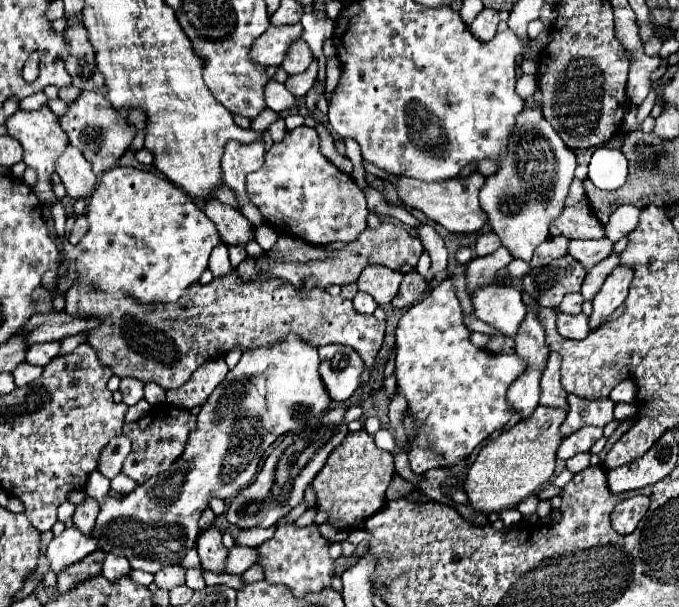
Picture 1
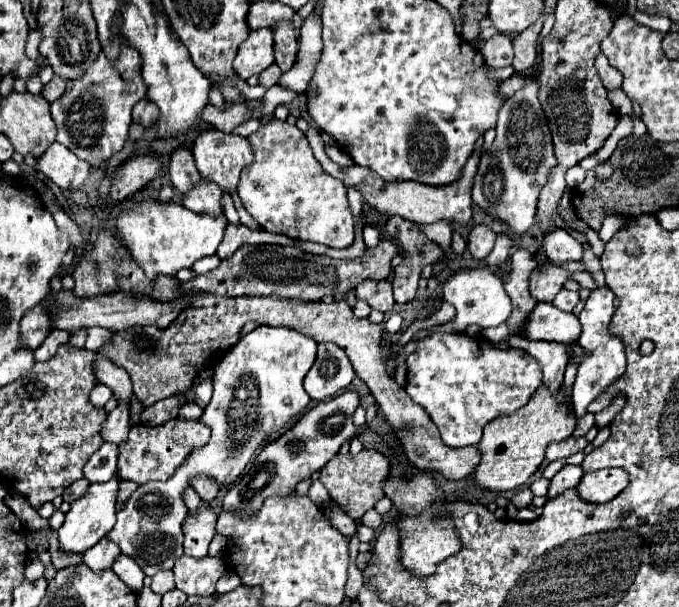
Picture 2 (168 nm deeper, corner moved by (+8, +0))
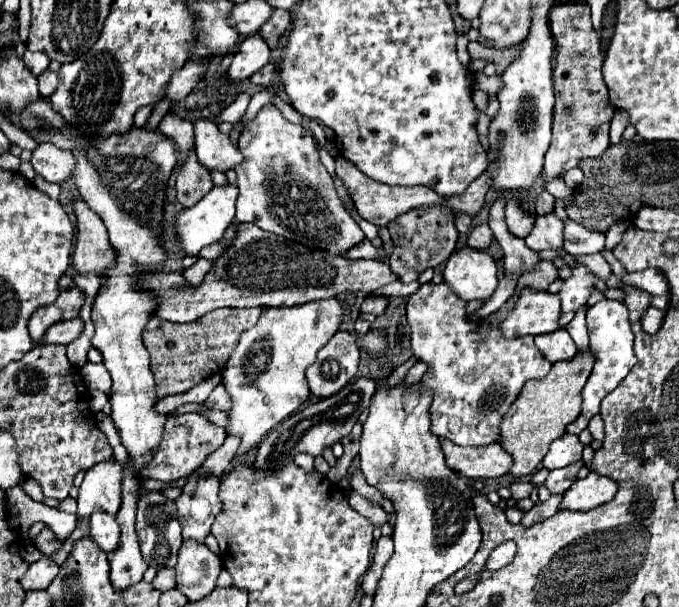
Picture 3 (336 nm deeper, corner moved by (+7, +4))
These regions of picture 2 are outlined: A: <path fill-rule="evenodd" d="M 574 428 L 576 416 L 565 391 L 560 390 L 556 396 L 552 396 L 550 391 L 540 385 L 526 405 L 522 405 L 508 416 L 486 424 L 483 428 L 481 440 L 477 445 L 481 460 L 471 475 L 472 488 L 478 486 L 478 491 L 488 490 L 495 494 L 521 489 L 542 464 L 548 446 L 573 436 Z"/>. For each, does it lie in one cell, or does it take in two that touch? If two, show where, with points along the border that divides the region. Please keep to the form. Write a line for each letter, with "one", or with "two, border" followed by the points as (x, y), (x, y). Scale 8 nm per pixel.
A: one

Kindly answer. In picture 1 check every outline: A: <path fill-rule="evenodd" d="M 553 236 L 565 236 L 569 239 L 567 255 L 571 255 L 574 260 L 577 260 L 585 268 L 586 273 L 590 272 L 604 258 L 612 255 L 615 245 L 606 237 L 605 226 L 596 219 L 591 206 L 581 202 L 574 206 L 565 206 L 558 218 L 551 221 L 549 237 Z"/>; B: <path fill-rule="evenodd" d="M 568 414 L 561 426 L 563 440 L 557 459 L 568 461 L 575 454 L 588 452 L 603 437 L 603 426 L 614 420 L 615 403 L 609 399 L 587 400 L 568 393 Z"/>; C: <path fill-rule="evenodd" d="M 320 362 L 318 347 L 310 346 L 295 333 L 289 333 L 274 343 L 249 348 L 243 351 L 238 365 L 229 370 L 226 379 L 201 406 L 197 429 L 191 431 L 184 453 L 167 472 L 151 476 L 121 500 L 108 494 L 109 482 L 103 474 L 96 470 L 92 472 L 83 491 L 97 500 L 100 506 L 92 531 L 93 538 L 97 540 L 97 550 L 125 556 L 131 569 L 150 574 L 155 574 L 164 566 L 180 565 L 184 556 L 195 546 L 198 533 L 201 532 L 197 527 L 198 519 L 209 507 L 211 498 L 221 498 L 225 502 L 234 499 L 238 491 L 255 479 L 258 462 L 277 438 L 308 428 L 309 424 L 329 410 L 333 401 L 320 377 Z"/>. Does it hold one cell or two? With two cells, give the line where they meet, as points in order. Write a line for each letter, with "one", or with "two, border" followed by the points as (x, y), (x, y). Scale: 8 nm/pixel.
A: two, border (605, 237), (587, 238), (569, 240)
B: two, border (602, 427), (598, 425), (584, 425), (563, 437)
C: one

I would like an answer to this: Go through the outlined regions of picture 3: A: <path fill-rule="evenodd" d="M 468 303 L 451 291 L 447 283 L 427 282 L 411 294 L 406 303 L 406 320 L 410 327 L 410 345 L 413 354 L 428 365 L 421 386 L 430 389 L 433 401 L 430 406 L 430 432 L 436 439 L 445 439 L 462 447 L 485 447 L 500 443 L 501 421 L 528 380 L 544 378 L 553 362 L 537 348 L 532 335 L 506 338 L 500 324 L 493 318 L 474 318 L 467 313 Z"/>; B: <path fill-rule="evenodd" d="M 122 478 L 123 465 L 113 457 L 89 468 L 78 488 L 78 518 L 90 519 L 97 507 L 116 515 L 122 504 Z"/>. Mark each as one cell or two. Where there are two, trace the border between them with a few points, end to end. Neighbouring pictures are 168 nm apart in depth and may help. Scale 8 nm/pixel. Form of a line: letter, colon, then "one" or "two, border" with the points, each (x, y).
A: one
B: one

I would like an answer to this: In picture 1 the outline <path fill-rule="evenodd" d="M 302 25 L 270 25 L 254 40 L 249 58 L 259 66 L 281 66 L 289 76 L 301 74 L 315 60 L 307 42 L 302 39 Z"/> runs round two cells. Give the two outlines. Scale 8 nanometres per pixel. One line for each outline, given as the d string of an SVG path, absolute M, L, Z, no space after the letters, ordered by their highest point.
M270 25L266 32L254 40L249 58L259 66L281 66L292 41L302 37L302 25Z
M300 37L290 44L281 67L289 76L293 76L307 70L313 60L315 60L315 56L312 55L310 47Z

